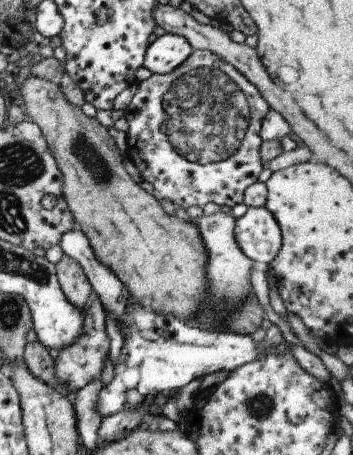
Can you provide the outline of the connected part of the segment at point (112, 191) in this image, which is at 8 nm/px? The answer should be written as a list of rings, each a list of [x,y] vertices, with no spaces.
[[[27,76],[20,86],[18,99],[24,108],[26,118],[35,122],[41,131],[51,156],[61,173],[61,190],[75,225],[85,234],[95,260],[111,270],[129,296],[139,306],[149,306],[155,314],[173,316],[190,323],[191,318],[201,310],[207,296],[205,262],[207,253],[195,222],[185,222],[176,216],[163,212],[158,200],[147,193],[123,168],[123,159],[107,128],[95,118],[83,114],[80,107],[69,104],[63,96],[58,82]]]

